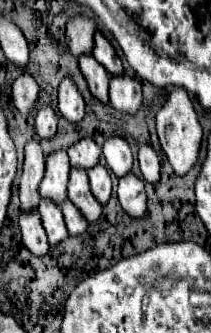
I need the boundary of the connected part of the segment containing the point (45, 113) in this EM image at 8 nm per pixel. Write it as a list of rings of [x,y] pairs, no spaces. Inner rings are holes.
[[[43,105],[35,115],[35,129],[41,139],[51,139],[57,131],[57,113],[51,105]]]

